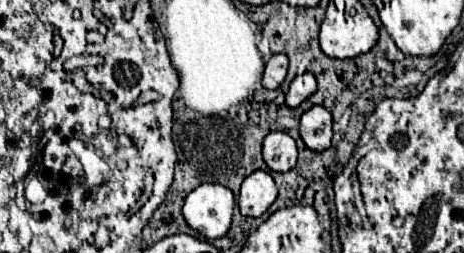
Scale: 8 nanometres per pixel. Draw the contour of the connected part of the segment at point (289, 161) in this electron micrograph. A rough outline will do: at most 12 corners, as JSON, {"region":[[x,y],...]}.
{"region":[[270,132],[262,154],[270,170],[296,166],[296,142],[286,132]]}

